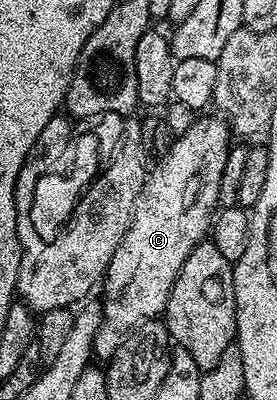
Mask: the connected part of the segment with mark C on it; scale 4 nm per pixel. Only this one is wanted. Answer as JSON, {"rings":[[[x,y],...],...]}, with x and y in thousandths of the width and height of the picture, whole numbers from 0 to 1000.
{"rings":[[[726,290],[686,318],[686,328],[671,328],[671,338],[632,345],[603,388],[567,400],[520,445],[520,465],[477,520],[477,555],[462,563],[426,628],[412,628],[390,660],[386,685],[368,703],[375,808],[347,840],[339,883],[350,895],[404,895],[419,885],[419,873],[448,855],[451,838],[473,833],[520,803],[574,795],[588,785],[592,765],[614,748],[614,728],[686,628],[700,628],[700,618],[755,590],[758,555],[787,513],[801,418],[816,418],[816,388],[845,353],[819,300],[805,290],[776,290]]]}

